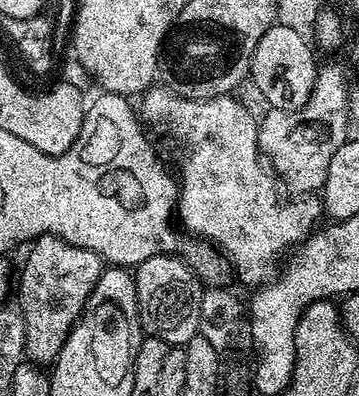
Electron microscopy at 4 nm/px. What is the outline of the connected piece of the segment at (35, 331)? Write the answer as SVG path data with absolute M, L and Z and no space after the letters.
M41 234L29 243L27 250L30 251L22 266L22 280L16 284L16 302L24 316L25 357L35 364L52 364L85 310L104 263L96 252L68 244L68 240L54 234Z

